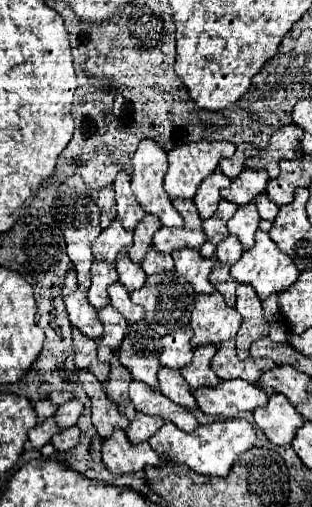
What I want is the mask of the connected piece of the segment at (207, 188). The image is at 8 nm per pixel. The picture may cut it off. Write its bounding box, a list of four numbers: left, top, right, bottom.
[194,173,232,219]

